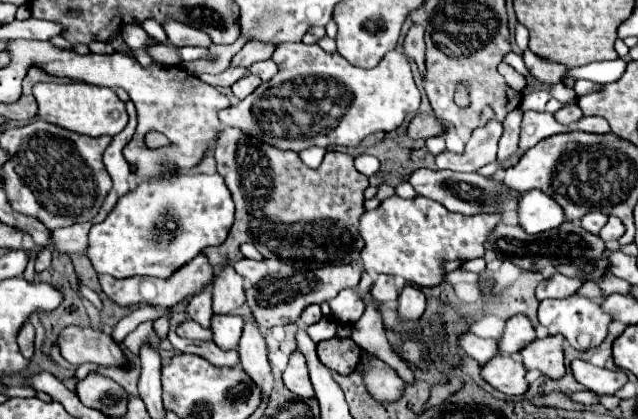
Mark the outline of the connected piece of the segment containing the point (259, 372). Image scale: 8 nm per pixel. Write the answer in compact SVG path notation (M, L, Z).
M249 321L245 323L237 351L239 351L241 367L251 375L251 379L255 379L255 383L263 387L265 379L271 375L271 367L267 359L265 337L263 331L257 327L257 323L249 323Z

